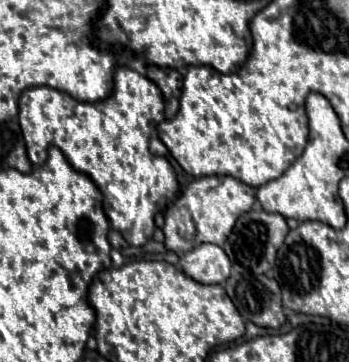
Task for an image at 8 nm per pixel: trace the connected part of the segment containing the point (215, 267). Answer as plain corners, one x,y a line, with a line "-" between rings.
202,243
180,257
180,265
188,277
204,285
220,285
230,277
230,259
214,243

